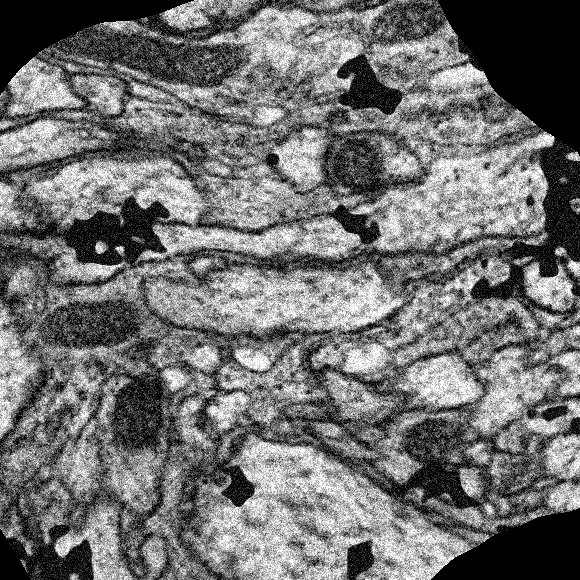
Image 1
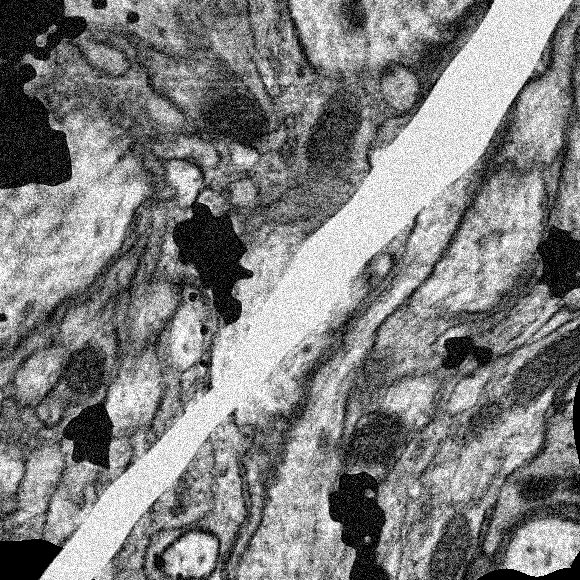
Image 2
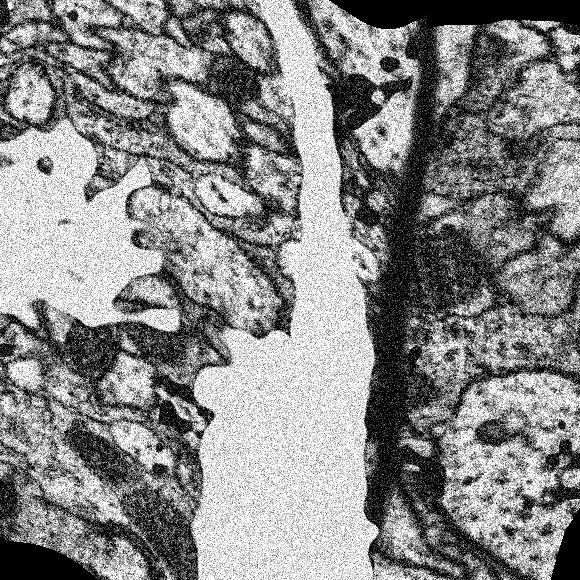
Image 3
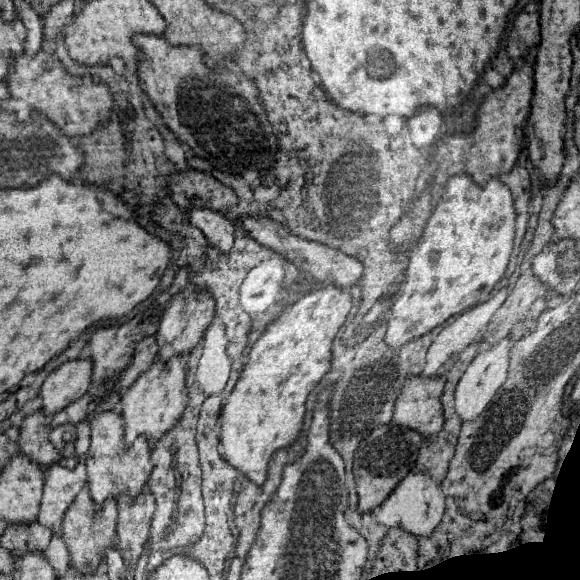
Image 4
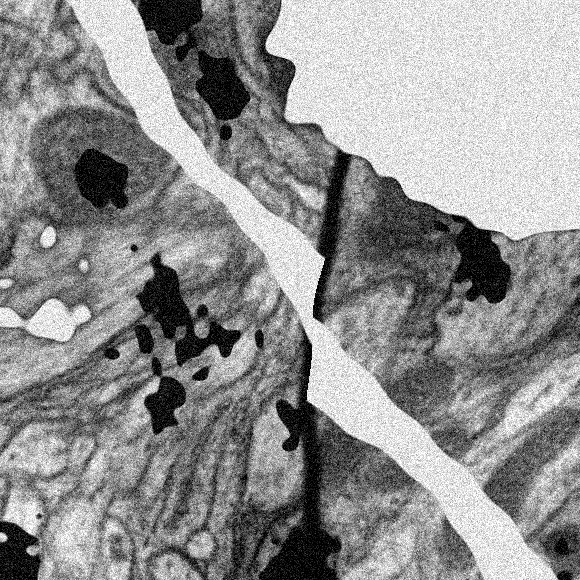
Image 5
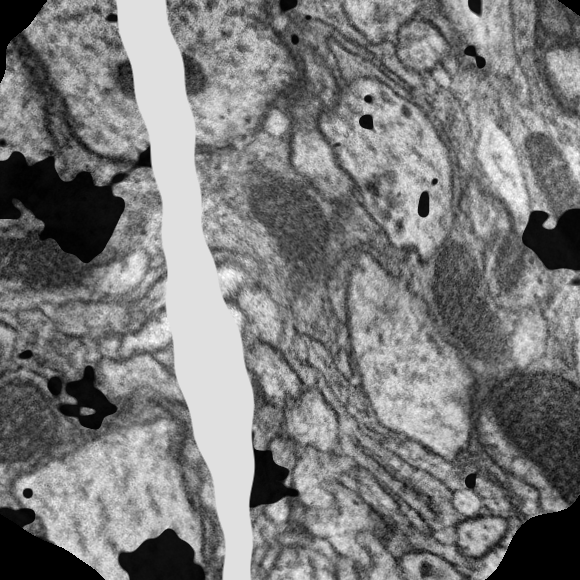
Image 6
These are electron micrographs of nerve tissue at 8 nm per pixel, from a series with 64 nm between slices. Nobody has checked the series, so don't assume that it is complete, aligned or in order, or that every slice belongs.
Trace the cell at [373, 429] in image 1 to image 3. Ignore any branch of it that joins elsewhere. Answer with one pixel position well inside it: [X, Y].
[264, 136]

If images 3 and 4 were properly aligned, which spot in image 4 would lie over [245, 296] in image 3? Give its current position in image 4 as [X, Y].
[303, 319]

